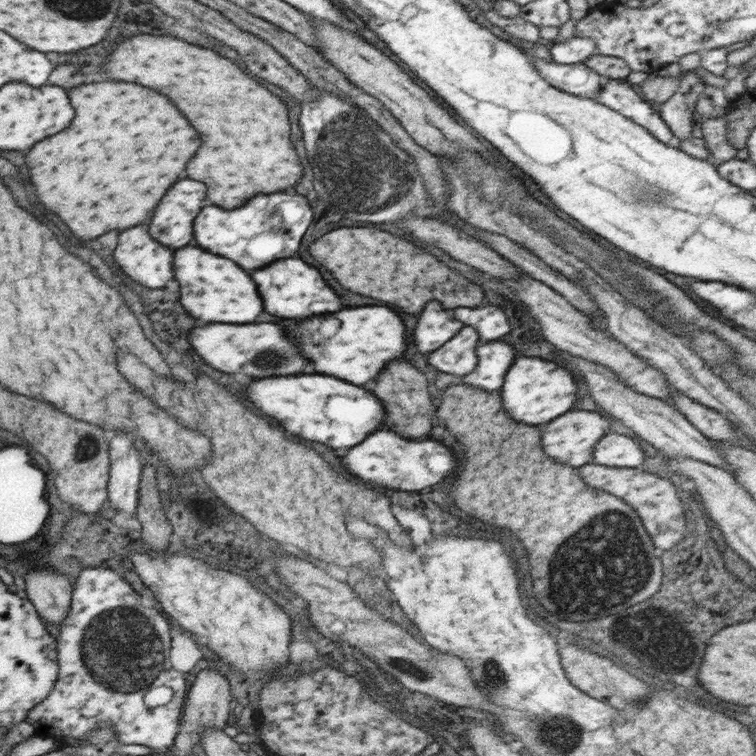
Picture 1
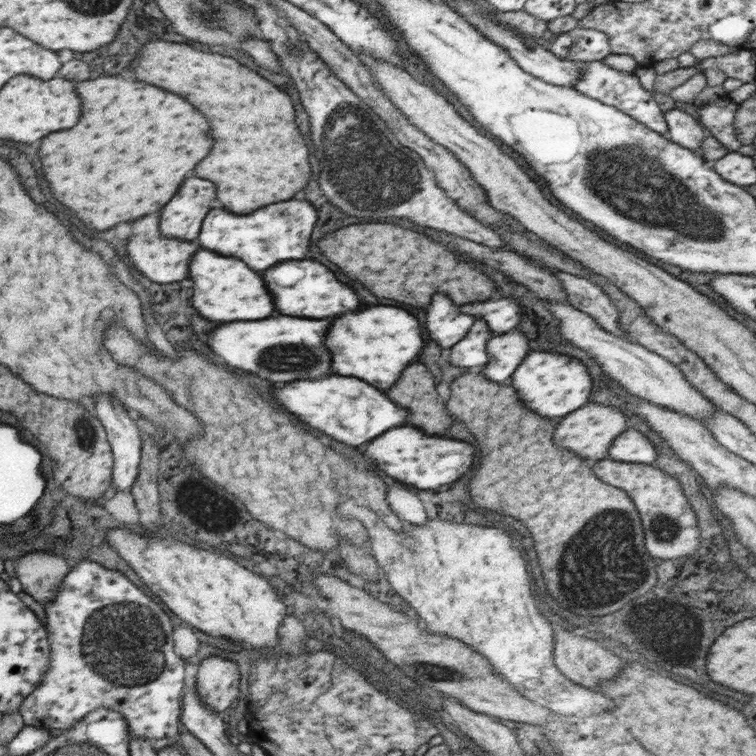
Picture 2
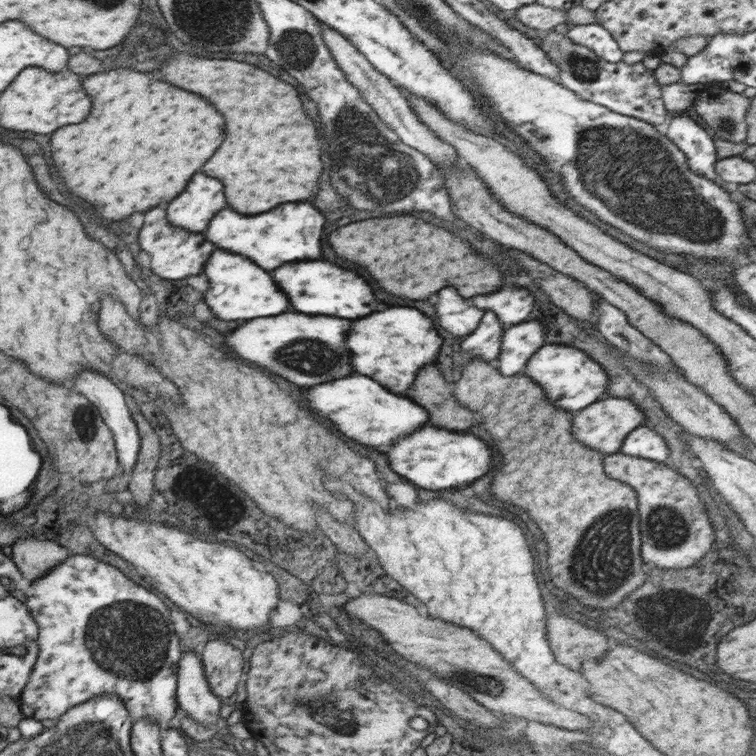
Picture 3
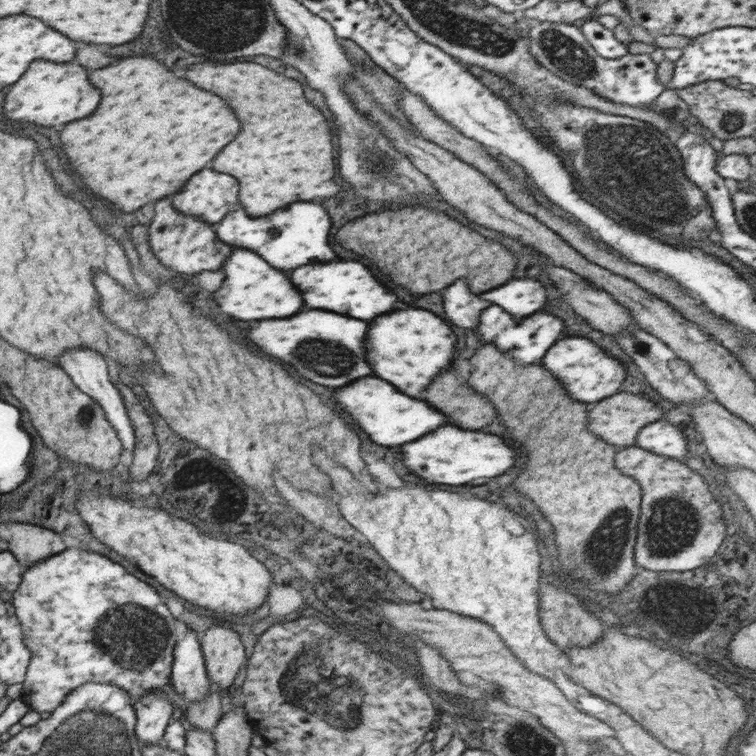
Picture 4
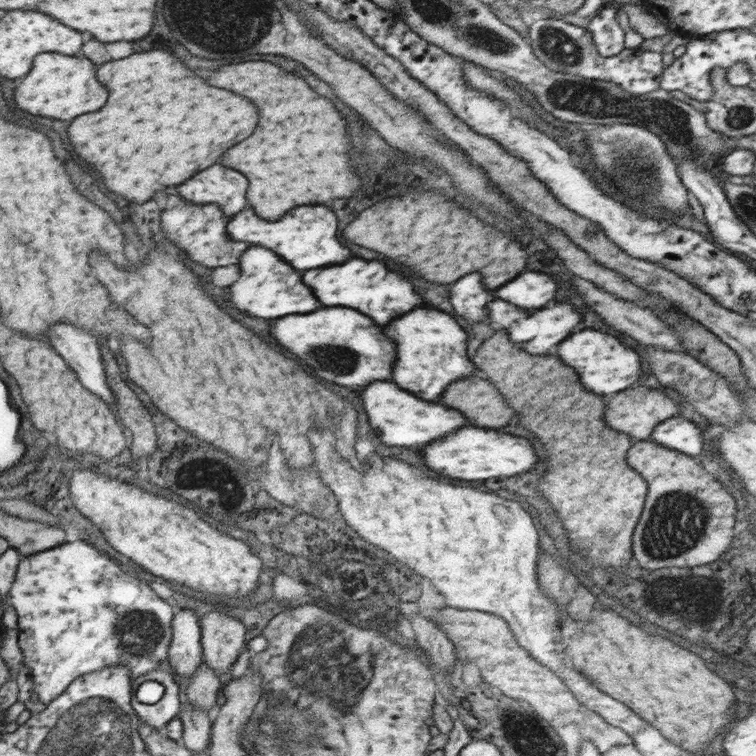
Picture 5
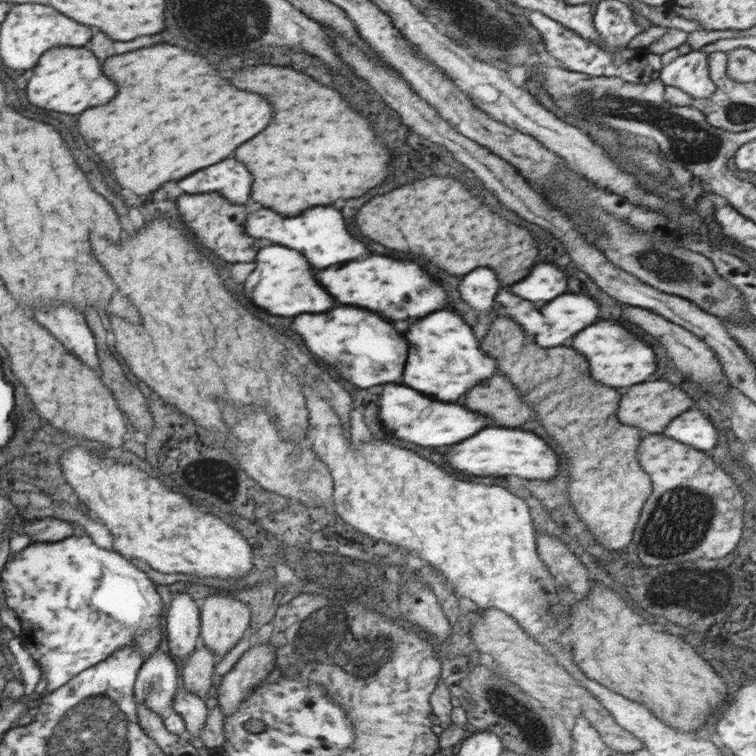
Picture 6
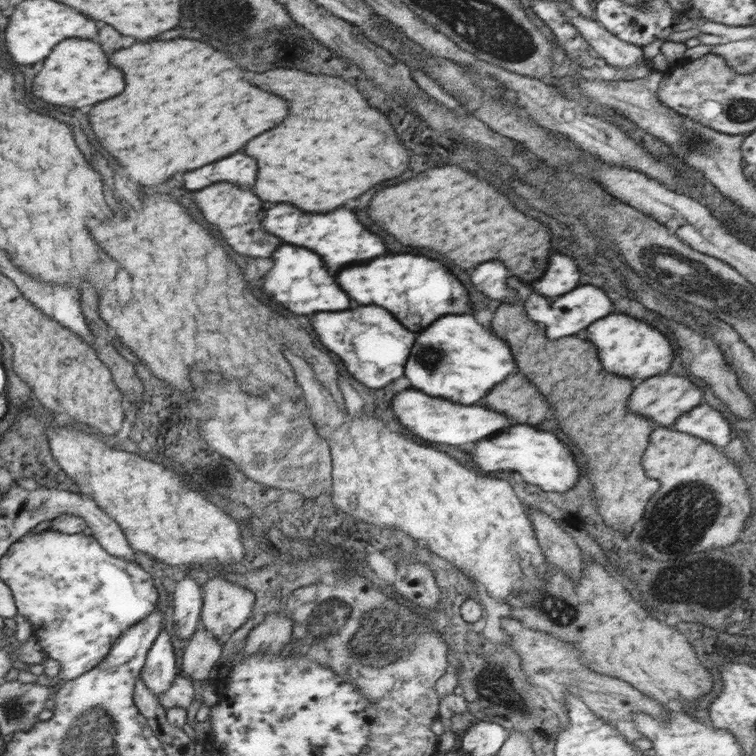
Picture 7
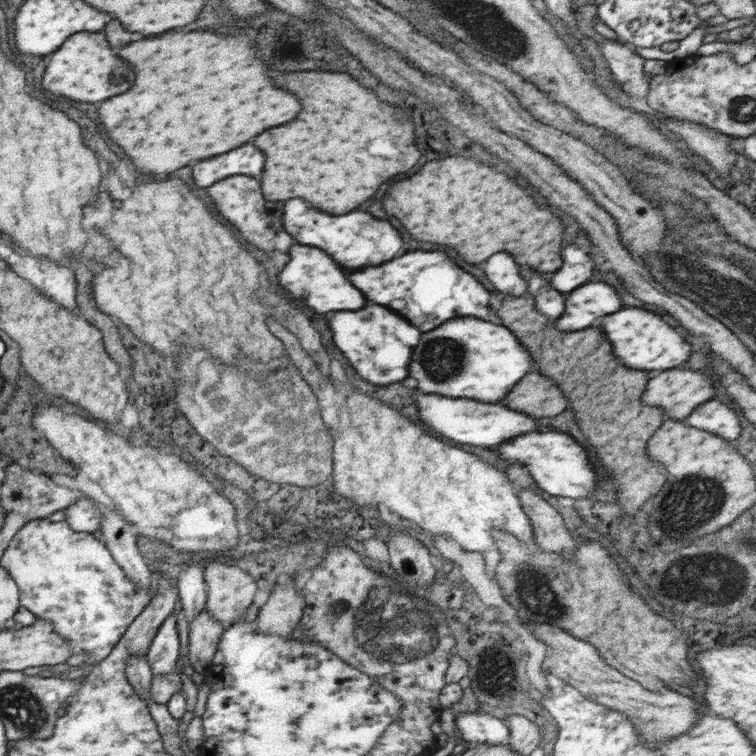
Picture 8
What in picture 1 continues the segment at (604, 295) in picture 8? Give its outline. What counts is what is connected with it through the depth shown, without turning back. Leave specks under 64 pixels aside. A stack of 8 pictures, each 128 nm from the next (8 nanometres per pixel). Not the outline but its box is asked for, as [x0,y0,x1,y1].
[458,341,516,391]

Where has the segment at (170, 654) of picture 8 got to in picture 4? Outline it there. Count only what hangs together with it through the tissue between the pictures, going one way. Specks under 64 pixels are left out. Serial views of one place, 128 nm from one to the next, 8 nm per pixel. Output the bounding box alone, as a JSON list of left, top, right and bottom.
[136,691,174,745]

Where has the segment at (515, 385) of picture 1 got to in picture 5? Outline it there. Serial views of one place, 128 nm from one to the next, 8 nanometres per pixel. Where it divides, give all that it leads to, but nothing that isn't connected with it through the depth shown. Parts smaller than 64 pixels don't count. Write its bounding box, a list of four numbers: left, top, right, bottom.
[554,327,643,396]

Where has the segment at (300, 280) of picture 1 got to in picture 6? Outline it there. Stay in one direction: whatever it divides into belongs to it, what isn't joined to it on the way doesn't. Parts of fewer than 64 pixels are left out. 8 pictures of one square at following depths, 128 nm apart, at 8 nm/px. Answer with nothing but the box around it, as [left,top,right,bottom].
[318,256,448,330]

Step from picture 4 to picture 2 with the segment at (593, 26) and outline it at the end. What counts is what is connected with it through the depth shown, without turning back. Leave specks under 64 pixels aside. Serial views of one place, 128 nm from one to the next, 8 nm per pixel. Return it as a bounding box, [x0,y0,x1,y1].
[550,27,612,61]

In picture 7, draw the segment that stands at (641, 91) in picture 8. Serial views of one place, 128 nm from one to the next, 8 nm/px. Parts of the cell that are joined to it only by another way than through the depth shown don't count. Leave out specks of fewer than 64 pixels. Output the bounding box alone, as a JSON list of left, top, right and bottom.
[562,8,644,68]

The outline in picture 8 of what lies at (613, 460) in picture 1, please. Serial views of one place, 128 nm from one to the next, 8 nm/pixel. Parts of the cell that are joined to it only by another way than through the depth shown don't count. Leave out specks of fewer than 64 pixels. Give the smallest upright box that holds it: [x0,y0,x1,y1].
[683,399,742,443]

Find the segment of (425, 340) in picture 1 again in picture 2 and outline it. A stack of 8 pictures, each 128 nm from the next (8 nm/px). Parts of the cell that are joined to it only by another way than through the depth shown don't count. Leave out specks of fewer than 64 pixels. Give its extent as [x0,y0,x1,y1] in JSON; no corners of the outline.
[426,294,475,348]

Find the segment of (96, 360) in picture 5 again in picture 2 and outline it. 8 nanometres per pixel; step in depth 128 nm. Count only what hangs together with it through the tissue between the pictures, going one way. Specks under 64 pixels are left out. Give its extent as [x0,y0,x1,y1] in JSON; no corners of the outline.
[96,394,143,491]

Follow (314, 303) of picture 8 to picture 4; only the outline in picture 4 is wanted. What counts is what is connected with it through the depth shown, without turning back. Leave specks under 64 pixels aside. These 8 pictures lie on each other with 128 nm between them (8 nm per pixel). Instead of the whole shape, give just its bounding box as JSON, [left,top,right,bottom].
[214,250,304,320]

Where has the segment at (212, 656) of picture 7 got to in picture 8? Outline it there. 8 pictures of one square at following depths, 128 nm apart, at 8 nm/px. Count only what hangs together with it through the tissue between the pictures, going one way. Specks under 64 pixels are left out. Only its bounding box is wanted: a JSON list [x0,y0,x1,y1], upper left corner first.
[189,608,224,675]

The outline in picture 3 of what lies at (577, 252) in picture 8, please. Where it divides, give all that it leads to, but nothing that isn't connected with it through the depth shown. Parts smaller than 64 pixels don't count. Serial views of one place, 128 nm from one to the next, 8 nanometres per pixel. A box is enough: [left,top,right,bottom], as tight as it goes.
[472,287,534,327]

